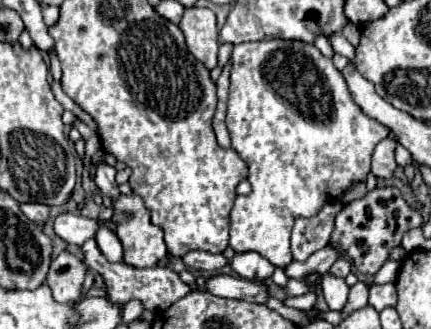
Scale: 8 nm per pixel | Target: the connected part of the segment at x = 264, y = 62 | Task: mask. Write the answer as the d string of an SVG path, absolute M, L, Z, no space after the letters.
M259 40L259 42L245 42L245 44L237 44L233 50L233 68L231 68L231 86L229 86L229 100L227 100L227 130L231 134L231 148L245 160L245 164L249 166L249 184L251 184L251 194L249 196L239 196L235 200L235 206L231 210L231 240L229 246L237 252L259 252L263 258L267 258L273 266L281 266L285 268L291 260L289 260L289 236L291 236L291 228L295 218L299 216L315 216L321 206L329 200L335 200L345 188L349 188L351 182L355 180L365 180L367 174L371 172L371 154L373 148L389 136L389 128L383 126L381 122L369 118L367 114L363 114L363 110L355 104L347 82L343 80L343 74L333 66L331 58L325 58L315 44L303 44L299 40Z

